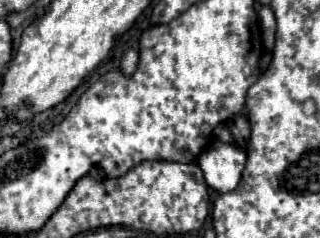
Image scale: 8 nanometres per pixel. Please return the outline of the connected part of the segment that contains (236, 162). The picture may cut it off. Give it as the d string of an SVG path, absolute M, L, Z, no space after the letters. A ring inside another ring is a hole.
M217 142L199 156L199 168L203 170L207 186L225 194L241 182L245 160L247 156L239 146Z

